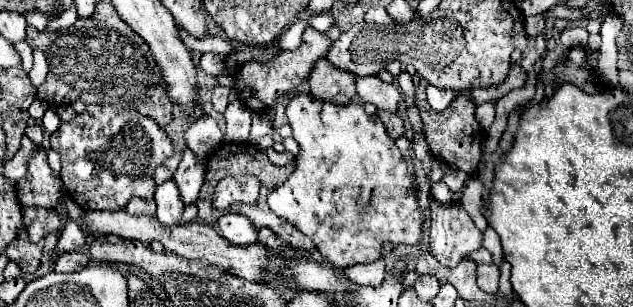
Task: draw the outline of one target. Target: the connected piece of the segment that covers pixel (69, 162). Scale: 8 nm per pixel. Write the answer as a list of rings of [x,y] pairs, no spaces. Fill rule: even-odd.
[[[89,104],[83,114],[61,122],[49,146],[61,156],[61,180],[83,210],[121,210],[131,198],[153,200],[153,172],[173,156],[173,142],[149,116],[137,110]]]

